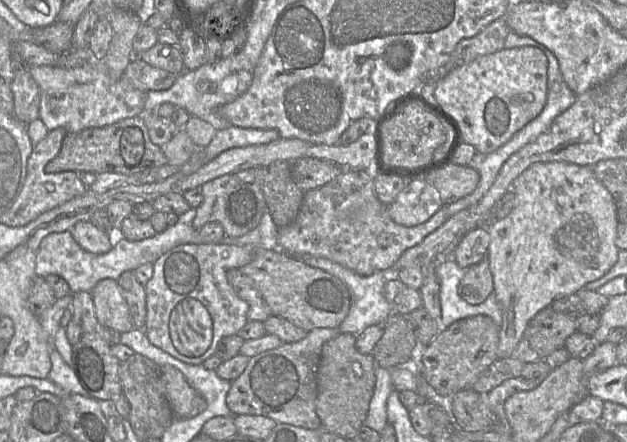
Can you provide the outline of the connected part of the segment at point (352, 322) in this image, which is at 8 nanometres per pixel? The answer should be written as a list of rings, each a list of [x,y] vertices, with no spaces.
[[[311,254],[292,256],[300,259],[309,266],[322,269],[338,277],[350,288],[352,293],[352,304],[347,316],[338,326],[338,330],[340,332],[356,335],[368,326],[382,325],[387,317],[392,313],[392,308],[384,295],[384,288],[387,280],[389,279],[389,273],[378,271],[370,275],[360,275],[325,257],[315,256]]]

